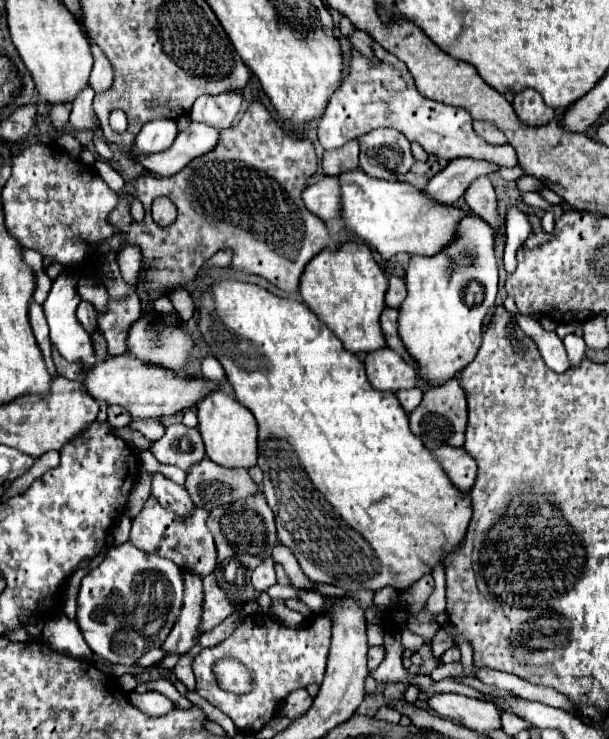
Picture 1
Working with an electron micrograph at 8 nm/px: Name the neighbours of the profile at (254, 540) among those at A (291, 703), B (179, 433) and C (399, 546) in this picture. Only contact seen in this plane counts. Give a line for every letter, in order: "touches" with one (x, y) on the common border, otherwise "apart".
A: apart
B: apart
C: touches (272, 513)

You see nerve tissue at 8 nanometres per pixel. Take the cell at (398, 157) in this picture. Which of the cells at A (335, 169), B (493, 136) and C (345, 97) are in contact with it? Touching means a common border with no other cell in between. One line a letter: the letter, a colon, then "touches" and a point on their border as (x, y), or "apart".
A: touches (359, 152)
B: apart
C: touches (386, 127)

